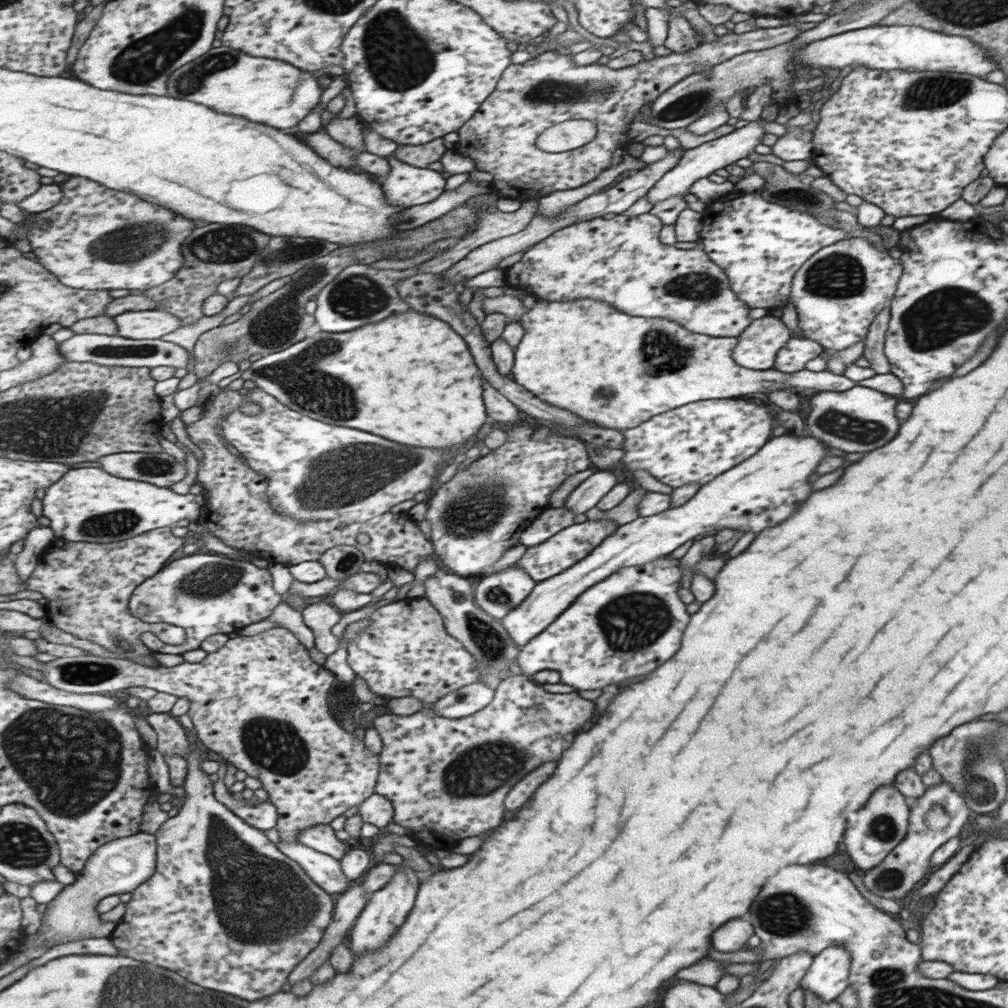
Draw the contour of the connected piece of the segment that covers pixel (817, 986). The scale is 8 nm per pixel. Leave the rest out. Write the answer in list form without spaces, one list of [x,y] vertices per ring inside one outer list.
[[[839,945],[821,949],[804,974],[797,989],[811,991],[822,1001],[833,1001],[849,985],[852,958],[845,947]]]

